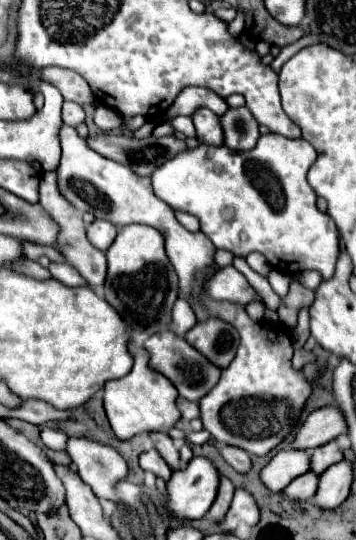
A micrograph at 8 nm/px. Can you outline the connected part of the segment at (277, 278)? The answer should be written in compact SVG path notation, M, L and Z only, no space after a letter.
M272 269L272 271L268 273L268 279L270 279L270 285L274 287L274 291L276 291L278 295L286 295L286 293L288 293L290 277L288 277L286 273L280 273L280 271Z

